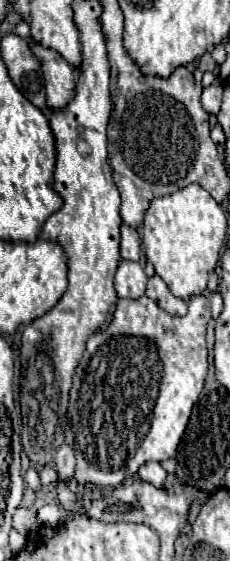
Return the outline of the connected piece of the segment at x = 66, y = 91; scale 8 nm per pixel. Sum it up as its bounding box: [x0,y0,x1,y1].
[29,40,75,108]

